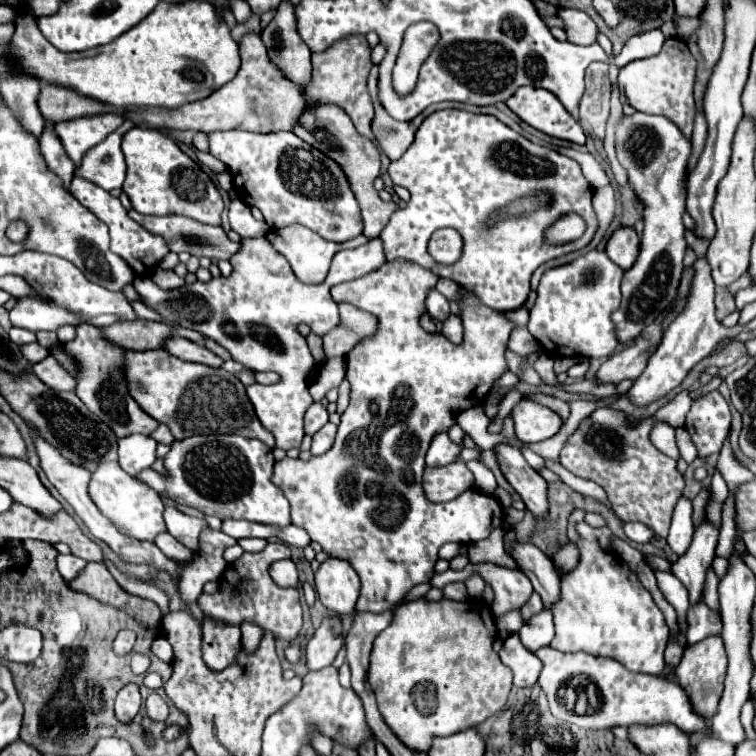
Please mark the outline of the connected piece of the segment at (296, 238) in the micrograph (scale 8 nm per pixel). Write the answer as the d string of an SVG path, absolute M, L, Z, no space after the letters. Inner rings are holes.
M296 223L290 227L282 227L282 229L271 229L267 234L267 239L276 247L276 251L280 251L288 259L294 275L302 283L322 283L322 279L326 279L326 271L330 269L330 259L334 257L334 253L338 253L342 249L354 249L358 245L368 243L368 239L364 235L358 235L346 243L332 243L332 241L322 239L318 233L310 231L308 227L302 227Z

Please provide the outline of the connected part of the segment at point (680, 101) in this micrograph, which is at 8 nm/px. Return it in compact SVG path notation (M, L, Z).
M674 37L666 39L666 43L658 55L640 59L640 61L632 61L620 69L618 85L622 89L622 103L626 103L642 113L666 115L690 139L694 113L696 113L694 75L696 75L696 59L688 51L688 45L682 39L674 39Z

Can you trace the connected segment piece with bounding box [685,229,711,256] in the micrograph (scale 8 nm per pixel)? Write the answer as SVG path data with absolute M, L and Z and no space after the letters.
M686 230L685 232L686 241L688 241L688 245L694 250L697 256L704 256L707 252L708 246L711 240L708 239L698 239L690 233L690 230Z

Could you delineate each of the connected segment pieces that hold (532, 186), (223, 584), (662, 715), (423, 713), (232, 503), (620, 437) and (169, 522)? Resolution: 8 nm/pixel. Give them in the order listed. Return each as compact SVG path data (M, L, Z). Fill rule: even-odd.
M442 109L428 115L408 151L390 163L388 175L394 185L406 187L412 199L406 209L392 215L380 235L386 261L396 257L416 261L438 277L448 277L458 285L476 289L484 305L502 313L524 305L530 293L530 277L544 261L588 245L598 227L590 205L592 187L584 179L578 163L528 141L506 125L498 125L498 119L492 115L458 109ZM538 189L552 191L552 207L542 207L526 217L512 217L486 229L486 219L496 209ZM568 213L578 213L586 221L584 235L562 245L548 243L544 231ZM440 227L452 227L462 235L464 247L456 269L446 269L428 255L428 241Z
M276 541L268 542L266 549L260 553L244 553L236 563L228 565L228 569L224 571L222 579L220 579L220 591L214 595L206 595L202 593L198 597L200 609L206 617L216 619L216 621L224 621L228 625L240 625L242 621L250 621L262 629L270 629L274 633L276 639L286 639L286 641L294 641L298 631L302 629L302 607L300 607L300 591L296 587L278 587L272 577L268 575L268 567L274 561L286 559L290 557L290 549L284 543L276 543Z
M542 647L536 651L536 655L542 659L544 669L540 673L540 687L548 697L550 711L556 719L574 723L582 729L612 729L616 725L630 727L630 725L658 725L658 723L674 723L686 733L708 733L712 735L712 729L706 725L706 719L694 713L690 699L686 697L684 689L676 681L668 681L660 675L644 675L644 673L632 673L622 663L590 653L562 653L552 647Z
M420 597L414 601L404 601L394 609L392 623L374 641L368 683L376 693L386 725L394 731L394 735L398 735L398 739L402 739L406 747L418 753L428 753L434 737L478 727L506 705L512 689L512 671L502 665L498 653L494 653L494 637L494 615L484 599L428 601Z
M192 435L172 443L164 457L164 469L168 475L162 477L148 467L148 471L142 471L136 479L142 479L142 483L160 495L170 495L176 503L196 507L204 515L286 527L290 525L290 505L282 491L270 481L272 467L272 449L258 439L242 435Z
M596 409L568 439L560 463L574 475L604 487L614 513L622 521L640 521L652 527L658 537L666 537L674 505L684 489L684 477L676 469L676 461L652 445L650 427L652 419L628 427L624 413Z
M164 499L164 507L166 507L164 521L168 533L184 547L188 547L192 553L196 553L200 547L200 533L208 527L208 523L204 519L196 519L180 513L170 499Z

